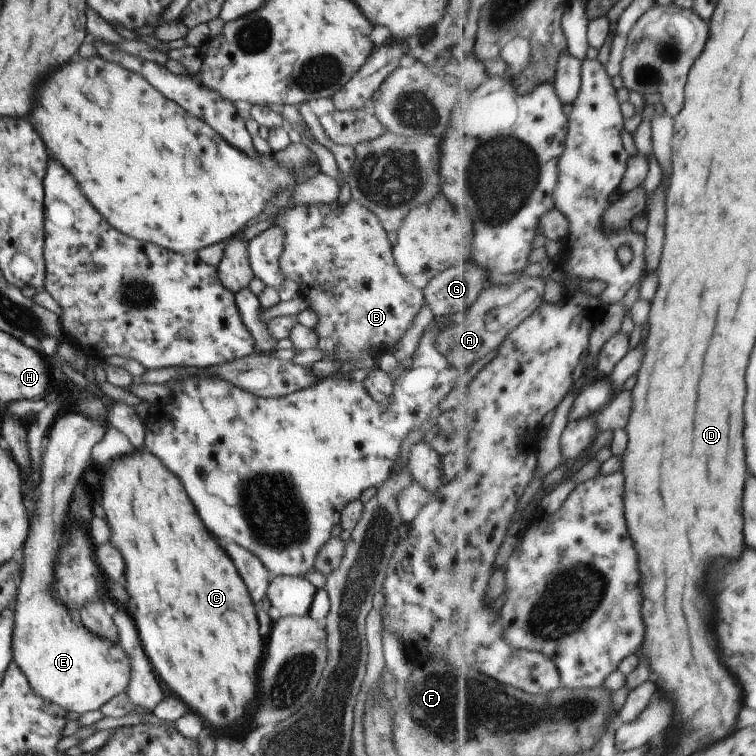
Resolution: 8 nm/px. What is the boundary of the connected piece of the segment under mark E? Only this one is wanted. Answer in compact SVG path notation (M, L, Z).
M63 412L64 416L58 416L53 426L46 434L48 445L44 451L43 465L41 466L40 484L38 484L38 497L36 506L29 514L30 528L28 538L19 553L21 565L21 577L19 578L18 594L16 595L11 614L14 618L14 640L12 640L12 654L16 666L26 674L30 688L34 694L46 698L66 710L68 714L86 714L94 712L109 702L114 696L126 692L130 684L130 662L120 646L120 642L110 642L106 638L96 636L90 632L82 622L79 622L76 614L62 604L60 598L54 598L50 594L50 584L54 582L54 566L58 562L58 552L63 543L63 534L66 530L68 504L72 500L72 492L76 488L76 482L80 480L82 472L90 466L90 454L92 448L104 438L106 424L94 422L86 418L80 412Z

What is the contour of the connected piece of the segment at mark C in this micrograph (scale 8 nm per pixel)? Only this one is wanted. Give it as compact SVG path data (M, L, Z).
M146 450L144 452L136 452L134 456L126 456L126 458L118 460L118 462L112 462L108 472L104 474L102 508L104 508L108 524L112 528L112 538L110 540L122 552L122 556L126 560L126 572L128 572L128 582L130 582L126 590L128 590L128 594L132 596L132 600L136 604L134 624L136 624L142 648L144 648L144 652L146 652L146 656L150 660L153 671L188 706L188 710L198 714L204 720L206 726L218 727L240 722L246 716L246 710L254 704L256 696L258 696L256 684L258 684L258 670L260 670L260 664L262 664L262 658L264 658L264 642L262 642L262 636L260 636L260 630L258 630L260 626L258 626L258 620L256 620L256 608L254 608L254 604L250 600L250 594L248 594L244 582L240 580L232 560L224 554L224 550L210 538L210 534L202 526L202 520L198 518L192 502L188 500L180 480L174 474L170 474L162 466L162 462L158 458L154 458L154 454L150 454Z

